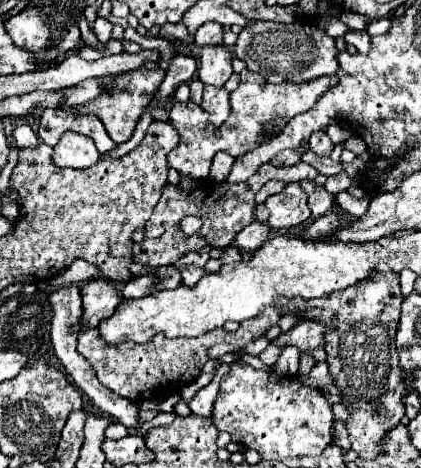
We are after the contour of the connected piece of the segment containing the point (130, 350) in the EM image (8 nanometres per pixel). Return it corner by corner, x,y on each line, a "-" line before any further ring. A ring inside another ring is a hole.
266,306
262,314
256,318
243,321
235,332
212,330
206,336
198,338
166,338
164,334
156,334
146,344
122,342
118,346
110,346
100,338
96,328
84,330
78,336
78,352
92,364
96,376
102,386
112,390
118,396
140,400
140,398
160,398
160,394
172,394
198,378
204,364
208,362
208,348
216,342
230,342
234,348
243,348
254,338
260,338
270,326
278,320
278,312
272,306
-
238,336
238,338
236,338

